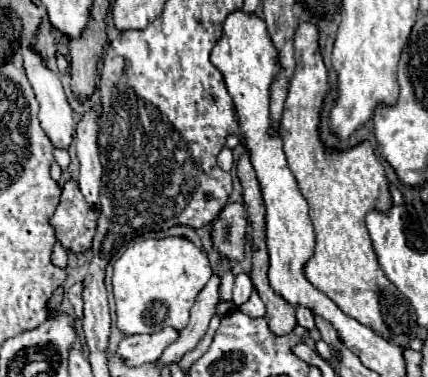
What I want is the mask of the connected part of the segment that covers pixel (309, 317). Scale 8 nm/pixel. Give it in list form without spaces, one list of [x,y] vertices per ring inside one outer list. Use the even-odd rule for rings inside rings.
[[[296,307],[296,319],[298,319],[298,325],[300,325],[300,327],[304,327],[304,329],[308,329],[308,331],[316,329],[314,315],[312,315],[310,309],[306,309],[306,307]]]

